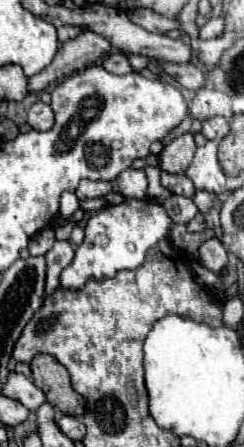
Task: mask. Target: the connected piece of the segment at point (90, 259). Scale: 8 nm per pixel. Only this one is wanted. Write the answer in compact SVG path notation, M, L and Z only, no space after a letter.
M124 198L120 204L104 206L88 218L86 236L80 246L76 246L76 256L68 268L62 270L62 288L78 290L88 280L106 280L114 278L120 270L136 270L142 266L146 252L166 238L174 222L166 214L166 208L150 198Z

